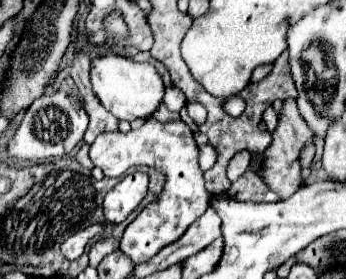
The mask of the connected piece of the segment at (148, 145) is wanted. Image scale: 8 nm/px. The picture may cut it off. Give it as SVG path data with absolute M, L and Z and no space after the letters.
M149 117L139 129L127 133L113 131L101 133L89 147L91 161L101 167L103 175L108 178L123 175L129 167L149 165L167 175L167 183L157 201L147 205L125 229L121 237L121 251L133 259L133 263L145 263L157 255L163 247L175 243L193 221L197 221L209 207L209 193L205 191L203 173L197 165L197 143L191 129L183 121L159 123Z

